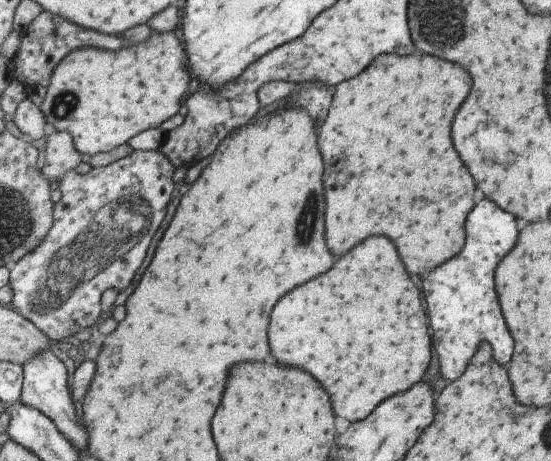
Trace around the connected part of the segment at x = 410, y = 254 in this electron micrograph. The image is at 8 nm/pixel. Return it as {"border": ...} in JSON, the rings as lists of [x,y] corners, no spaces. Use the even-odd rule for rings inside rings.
{"border":[[[416,52],[410,56],[398,56],[398,54],[382,56],[382,60],[376,60],[374,64],[370,64],[366,72],[338,86],[338,92],[334,94],[334,108],[330,110],[330,116],[320,136],[322,156],[328,164],[326,166],[328,204],[332,198],[332,204],[338,206],[336,208],[338,212],[346,210],[346,214],[328,212],[326,216],[328,218],[326,240],[334,254],[344,256],[356,244],[378,234],[390,236],[398,244],[406,268],[410,268],[410,272],[414,274],[424,274],[426,270],[432,270],[436,264],[446,262],[460,254],[460,250],[466,244],[464,224],[466,224],[468,214],[476,206],[476,200],[474,200],[476,182],[454,148],[452,120],[458,108],[462,106],[462,102],[468,98],[470,90],[472,90],[472,76],[466,68],[454,62],[440,60],[436,56],[422,54],[422,52]],[[348,200],[356,200],[354,206],[358,208],[342,208],[342,206],[348,206]]]}

